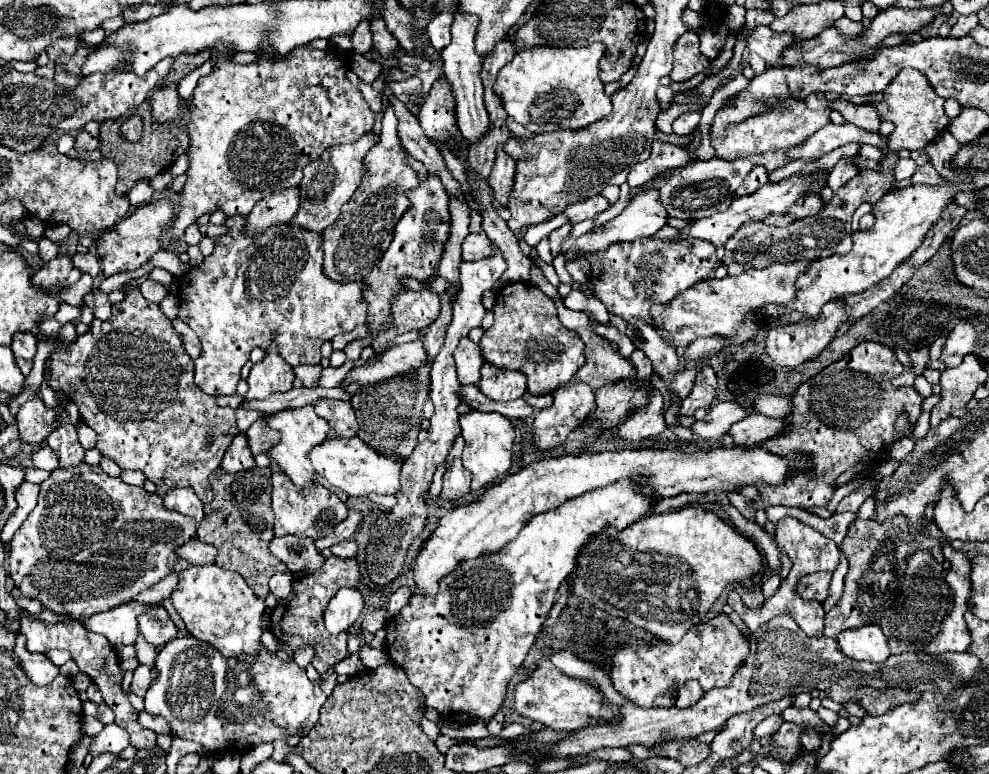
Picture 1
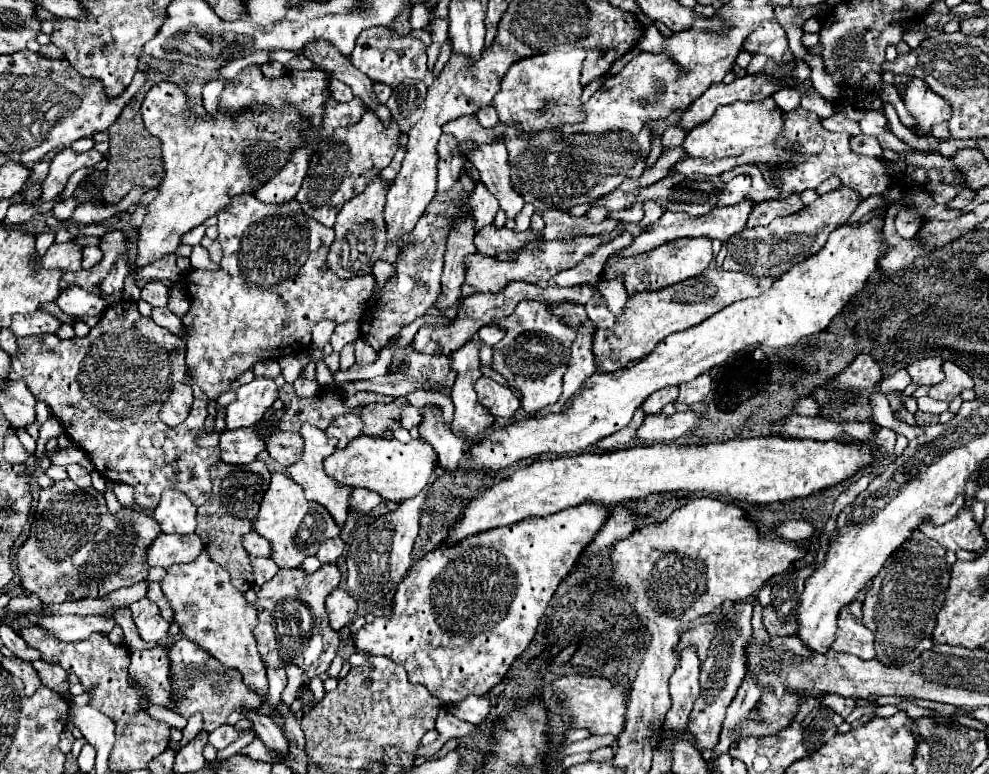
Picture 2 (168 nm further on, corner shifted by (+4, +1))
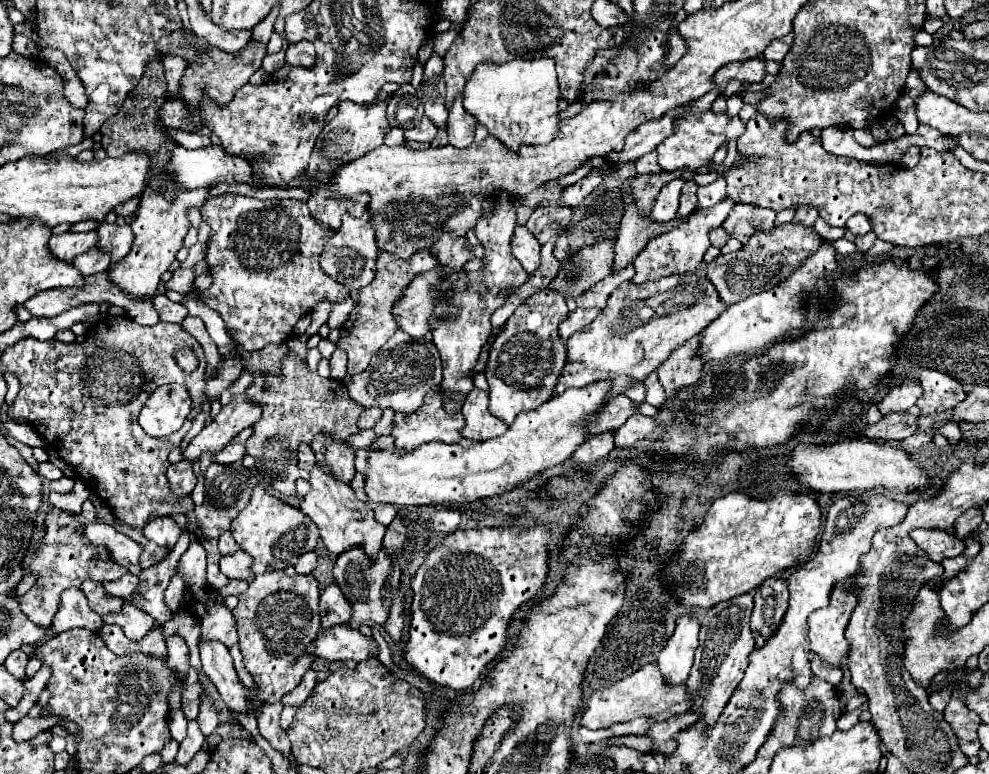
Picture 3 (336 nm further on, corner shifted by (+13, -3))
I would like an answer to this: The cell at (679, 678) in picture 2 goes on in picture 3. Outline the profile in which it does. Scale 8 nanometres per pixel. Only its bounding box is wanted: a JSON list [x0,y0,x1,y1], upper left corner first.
[659,616,699,684]

